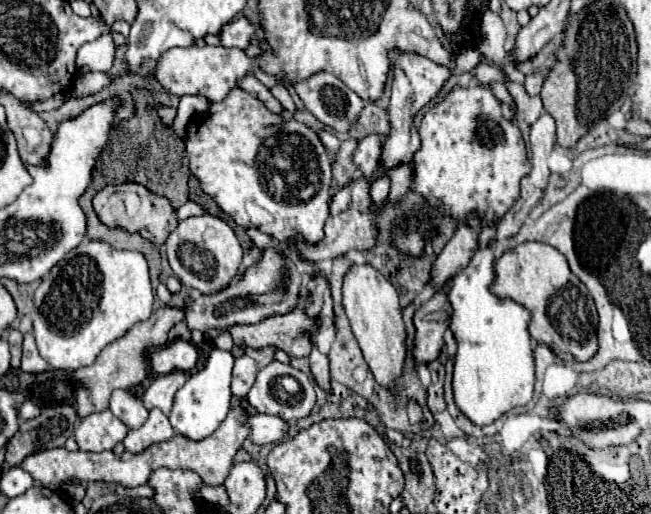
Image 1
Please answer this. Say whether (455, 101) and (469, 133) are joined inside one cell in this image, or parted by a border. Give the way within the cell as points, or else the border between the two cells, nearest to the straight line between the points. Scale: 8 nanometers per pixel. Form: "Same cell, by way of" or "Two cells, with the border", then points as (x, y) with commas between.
Same cell, by way of (463, 118)

